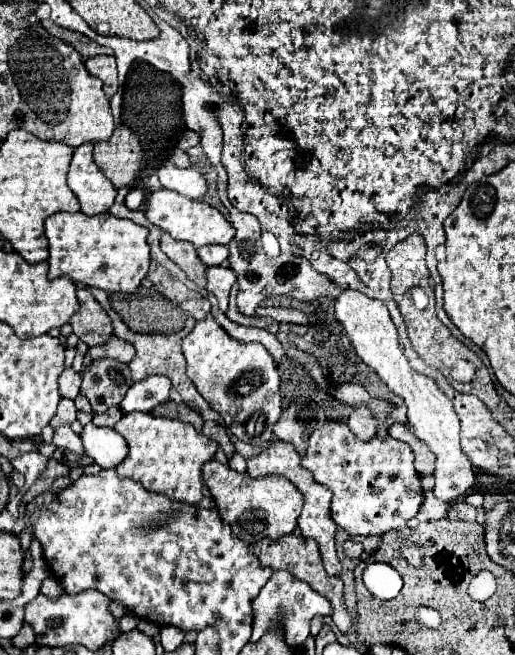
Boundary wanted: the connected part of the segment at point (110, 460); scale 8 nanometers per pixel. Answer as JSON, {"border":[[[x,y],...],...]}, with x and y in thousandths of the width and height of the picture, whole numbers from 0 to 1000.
{"border":[[[171,644],[155,663],[163,690],[198,715],[225,715],[249,693],[245,672],[206,650],[186,650]]]}

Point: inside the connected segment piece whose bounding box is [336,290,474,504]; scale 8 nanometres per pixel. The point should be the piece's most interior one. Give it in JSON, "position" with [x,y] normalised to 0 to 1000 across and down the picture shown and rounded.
{"position":[837,637]}

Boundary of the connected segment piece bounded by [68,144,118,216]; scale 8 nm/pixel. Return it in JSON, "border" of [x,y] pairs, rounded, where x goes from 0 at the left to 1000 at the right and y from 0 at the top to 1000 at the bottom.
{"border":[[[159,220],[144,229],[144,241],[132,263],[132,284],[155,305],[159,324],[171,330],[210,324],[229,296],[221,281],[183,250],[179,220]]]}

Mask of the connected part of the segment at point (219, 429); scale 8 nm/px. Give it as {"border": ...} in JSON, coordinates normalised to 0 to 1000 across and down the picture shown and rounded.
{"border":[[[400,644],[396,653],[392,653],[392,660],[396,660],[408,672],[419,672],[419,675],[427,678],[427,684],[435,687],[435,693],[439,693],[443,702],[450,699],[450,693],[454,693],[454,681],[450,681],[450,675],[447,675],[447,669],[443,669],[435,650],[427,650],[423,644]]]}

